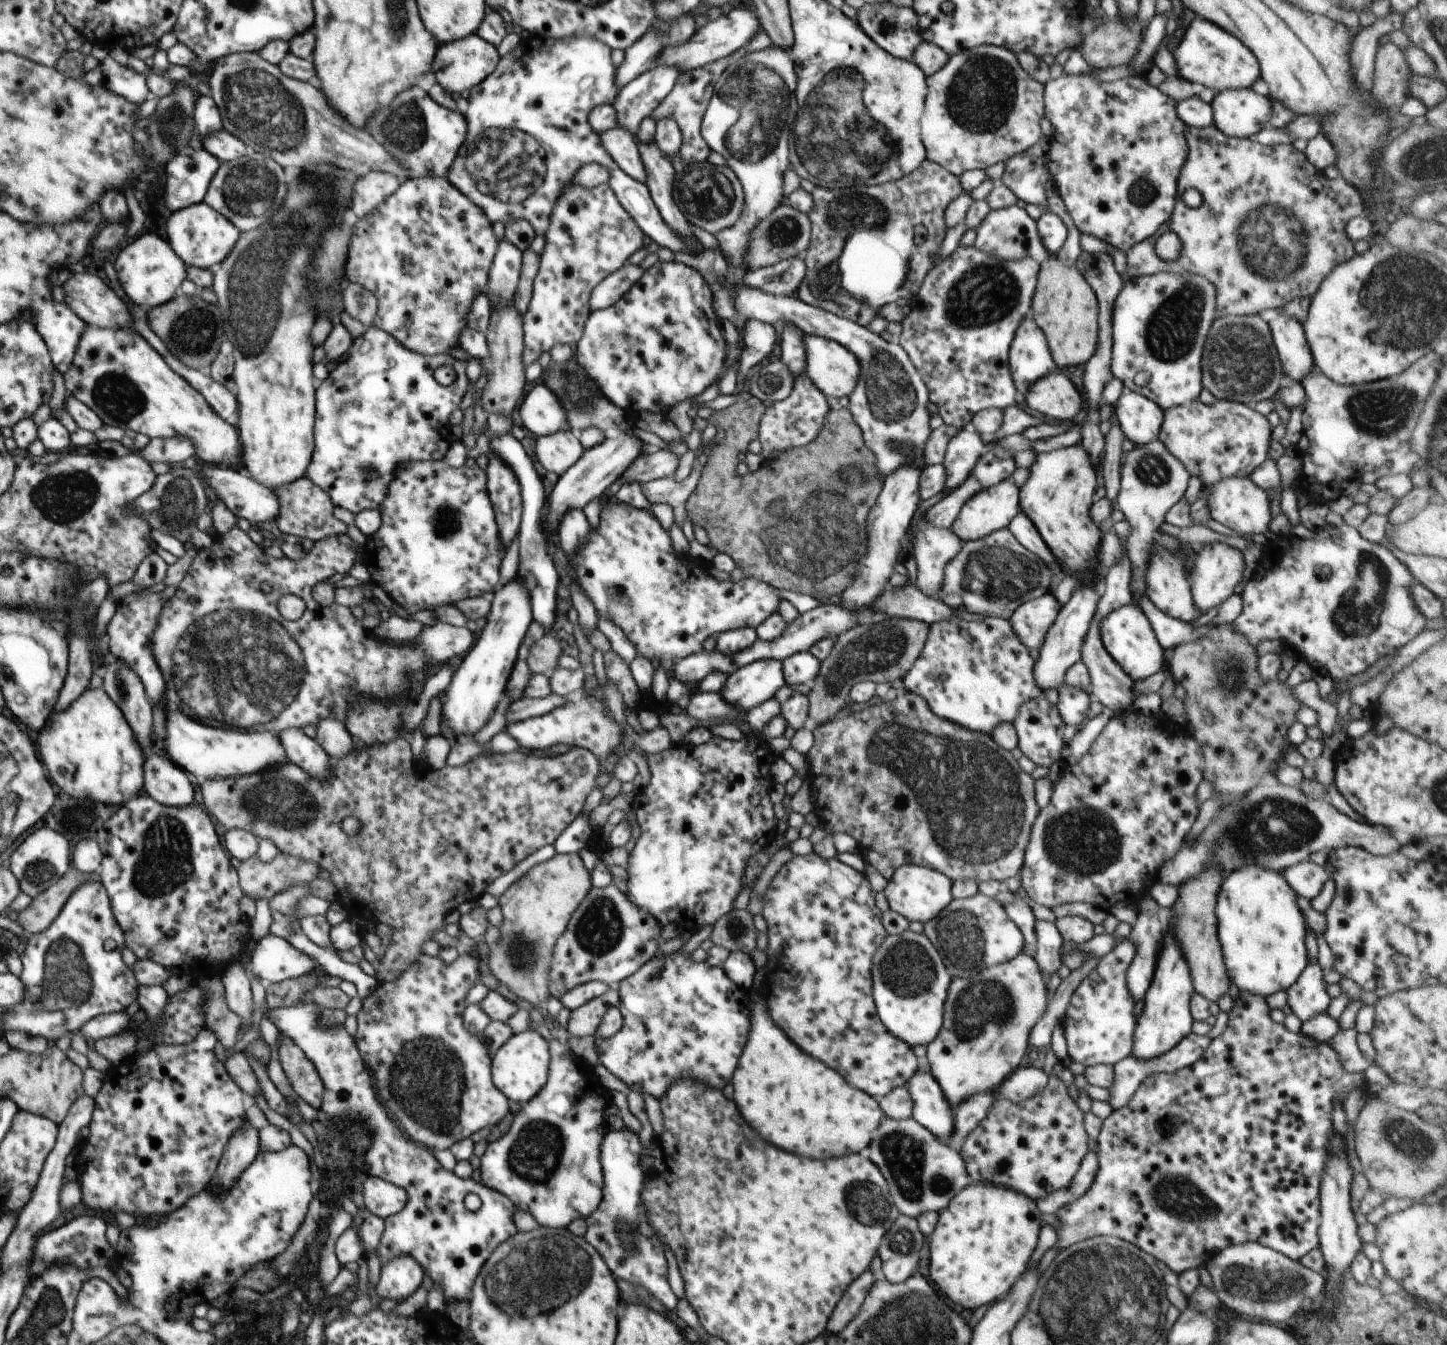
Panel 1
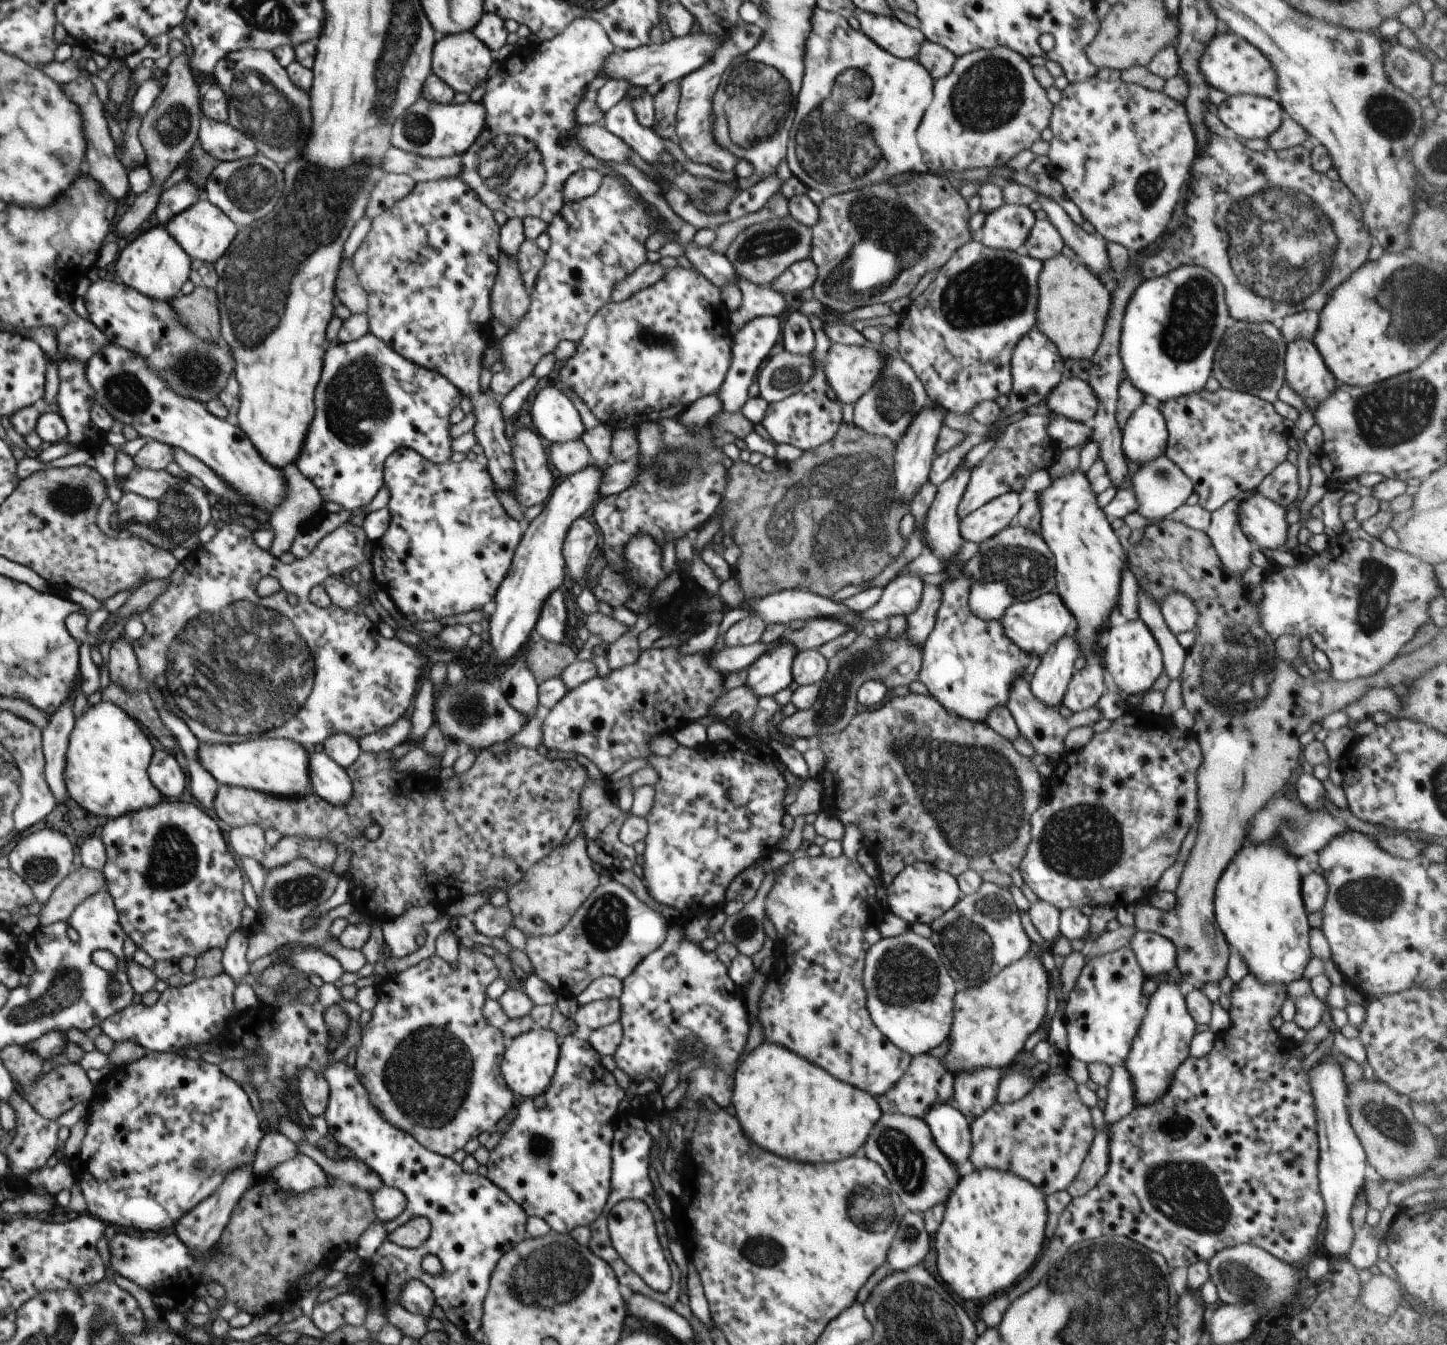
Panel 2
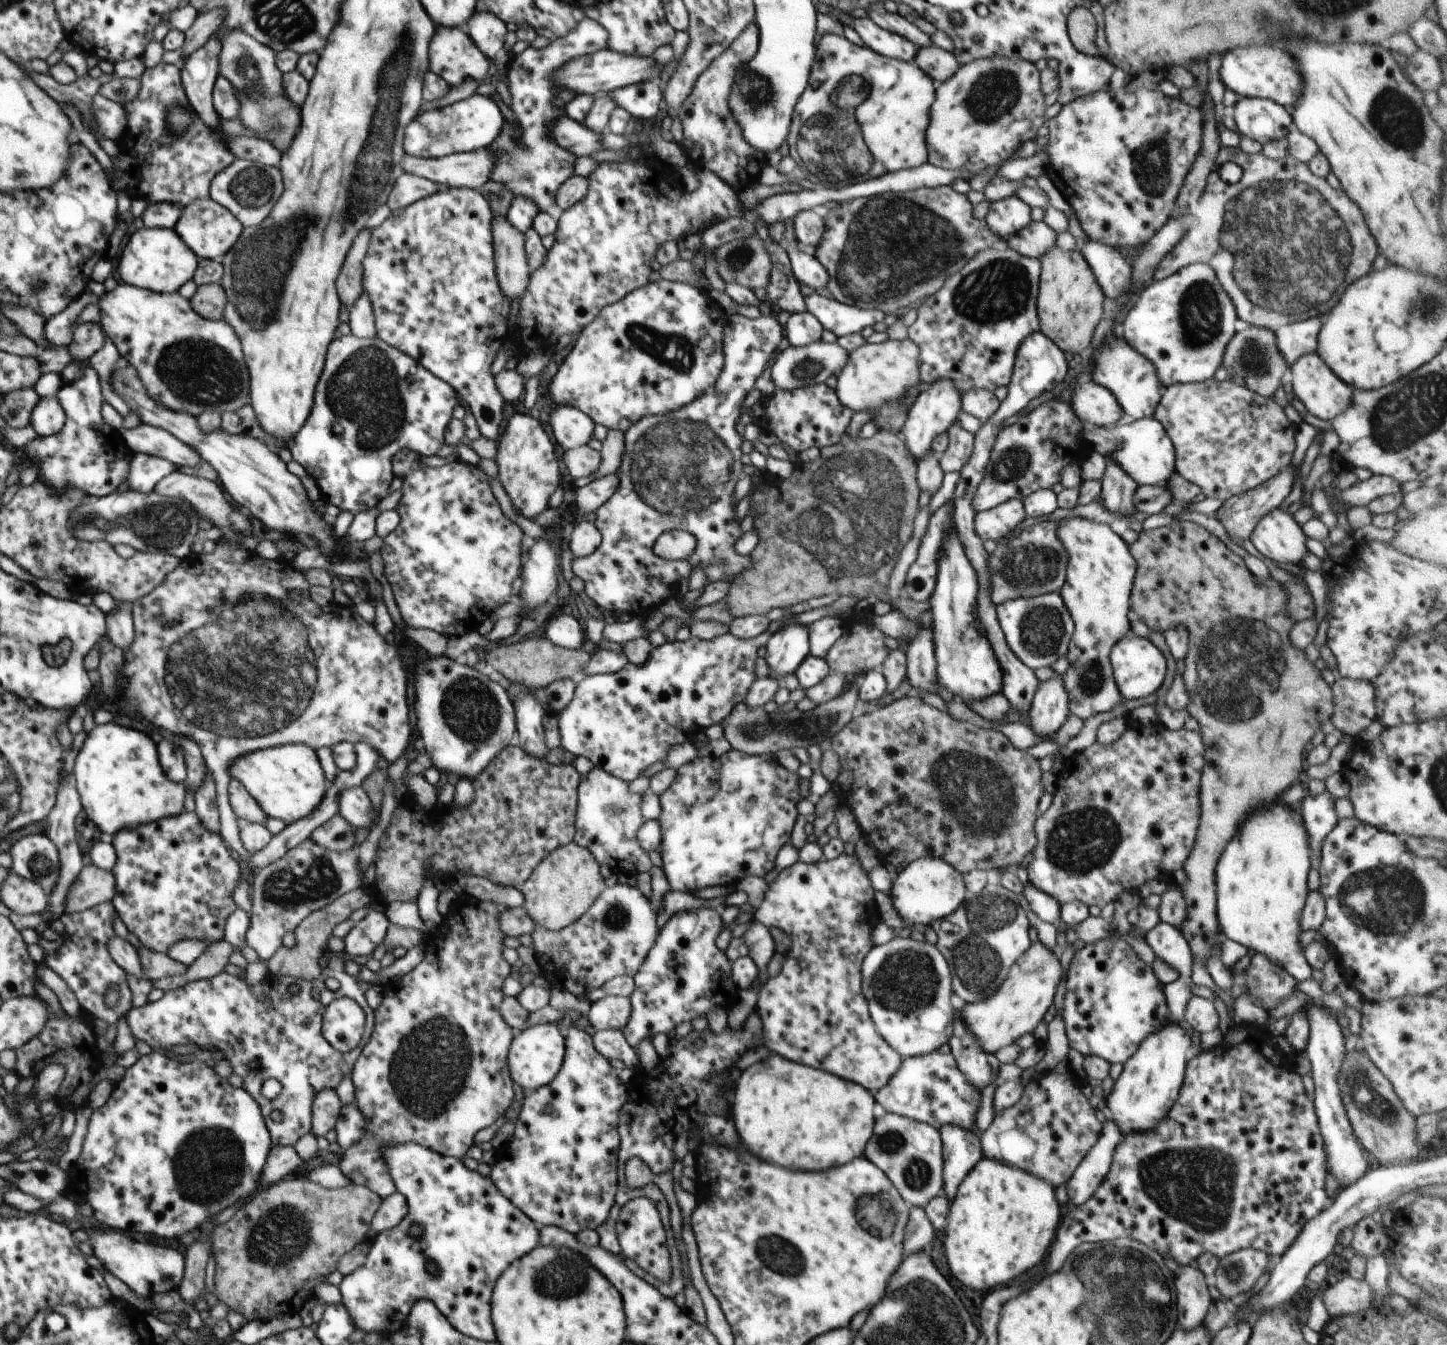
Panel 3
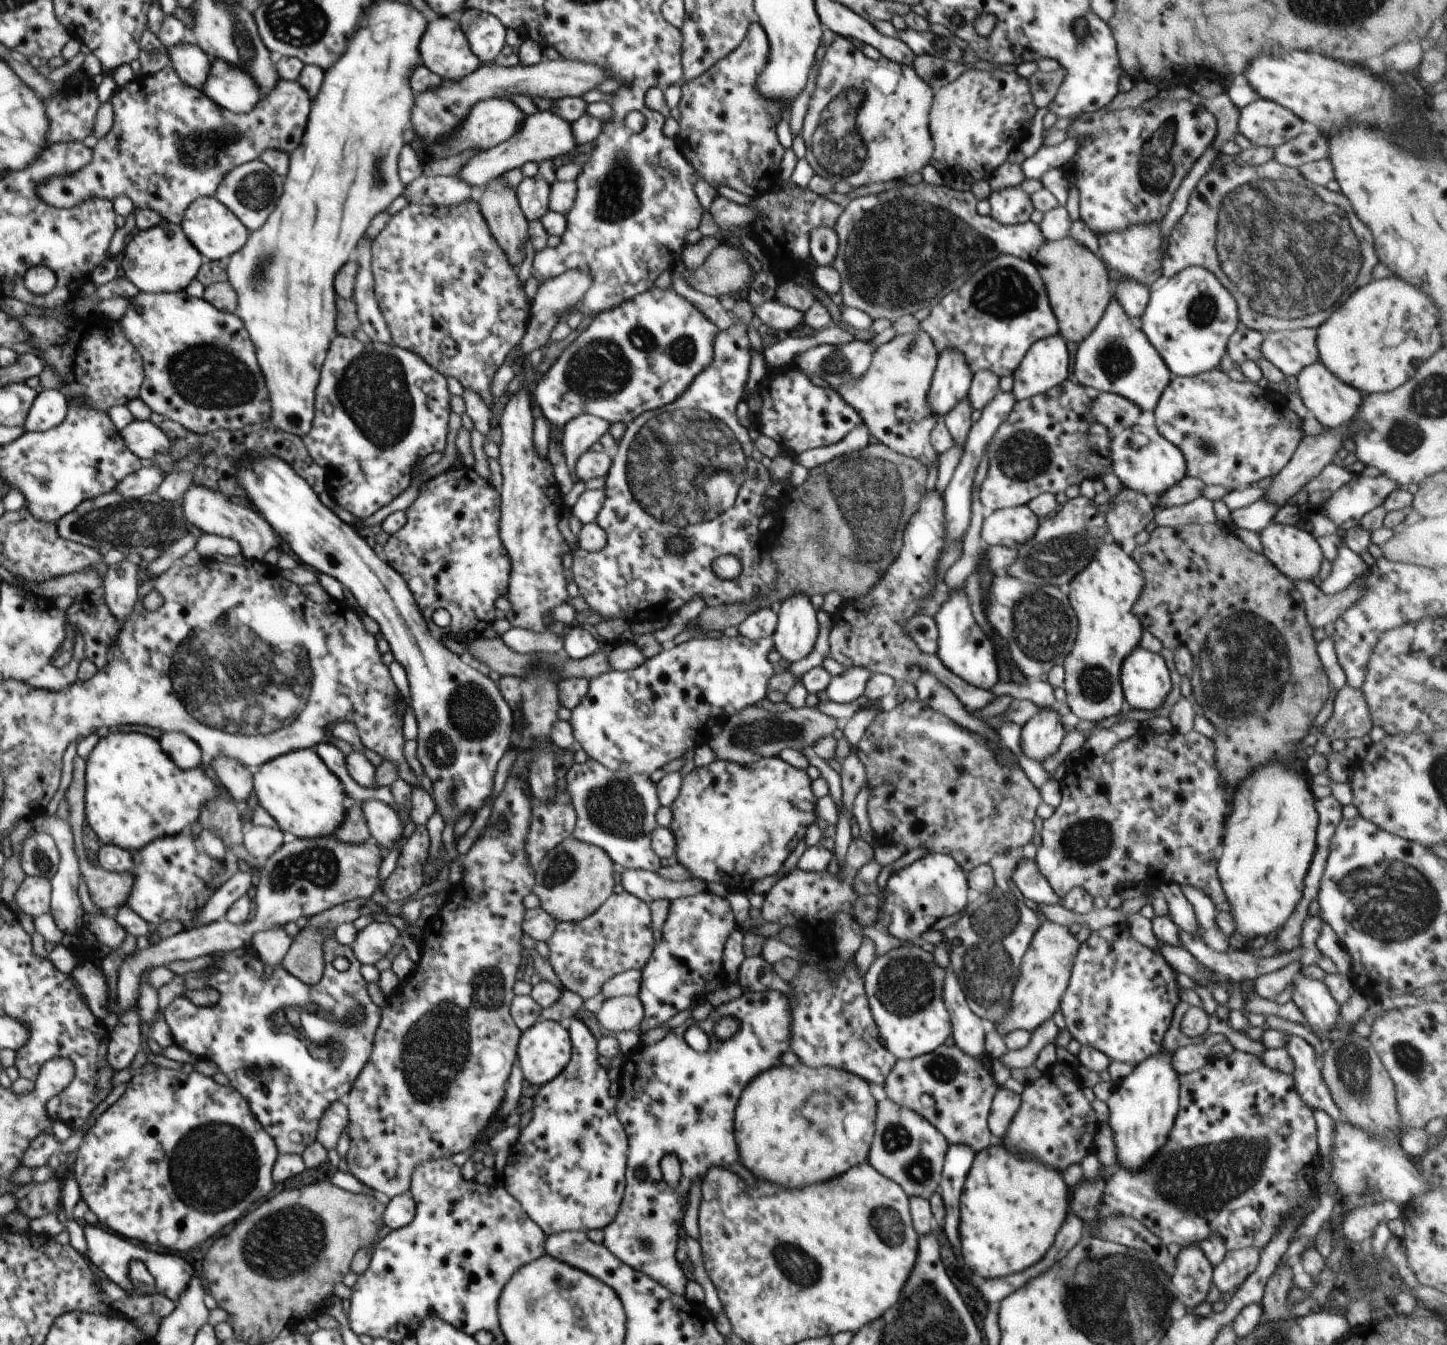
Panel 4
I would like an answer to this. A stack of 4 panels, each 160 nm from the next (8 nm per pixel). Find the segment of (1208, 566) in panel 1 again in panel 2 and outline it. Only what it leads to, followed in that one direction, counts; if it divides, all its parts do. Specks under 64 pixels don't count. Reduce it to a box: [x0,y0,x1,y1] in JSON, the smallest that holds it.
[1206,495,1254,575]

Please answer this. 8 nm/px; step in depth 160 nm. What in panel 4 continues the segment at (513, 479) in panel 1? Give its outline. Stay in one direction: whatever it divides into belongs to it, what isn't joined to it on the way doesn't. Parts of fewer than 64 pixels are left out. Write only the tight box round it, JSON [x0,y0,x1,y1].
[371,200,532,404]

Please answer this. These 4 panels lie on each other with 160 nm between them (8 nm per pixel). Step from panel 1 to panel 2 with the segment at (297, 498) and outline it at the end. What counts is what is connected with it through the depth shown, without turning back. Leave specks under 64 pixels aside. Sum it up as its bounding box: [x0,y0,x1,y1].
[268,463,324,558]

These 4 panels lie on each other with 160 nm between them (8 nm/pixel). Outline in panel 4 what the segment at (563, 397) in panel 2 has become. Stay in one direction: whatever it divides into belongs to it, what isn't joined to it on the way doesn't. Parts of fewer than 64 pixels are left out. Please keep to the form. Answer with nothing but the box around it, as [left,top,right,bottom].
[561,414,610,484]

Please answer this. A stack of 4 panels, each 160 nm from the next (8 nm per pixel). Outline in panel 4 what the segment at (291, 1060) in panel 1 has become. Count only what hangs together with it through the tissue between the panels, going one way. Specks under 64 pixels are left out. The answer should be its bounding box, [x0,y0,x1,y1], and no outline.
[317,1100,349,1150]

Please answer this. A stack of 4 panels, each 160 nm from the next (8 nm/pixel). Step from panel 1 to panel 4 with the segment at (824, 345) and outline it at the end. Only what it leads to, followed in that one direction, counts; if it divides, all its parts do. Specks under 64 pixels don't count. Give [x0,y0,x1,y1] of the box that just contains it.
[838,330,939,468]

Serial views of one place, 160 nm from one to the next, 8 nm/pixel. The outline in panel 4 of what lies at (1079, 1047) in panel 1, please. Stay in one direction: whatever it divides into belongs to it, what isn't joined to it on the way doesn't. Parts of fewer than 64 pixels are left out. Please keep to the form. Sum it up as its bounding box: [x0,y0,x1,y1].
[1059,922,1181,1066]

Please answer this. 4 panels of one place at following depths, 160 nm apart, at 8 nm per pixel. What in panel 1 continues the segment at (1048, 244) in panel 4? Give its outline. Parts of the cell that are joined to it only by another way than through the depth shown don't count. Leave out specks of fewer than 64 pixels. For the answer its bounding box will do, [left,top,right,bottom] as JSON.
[1029,256,1099,369]

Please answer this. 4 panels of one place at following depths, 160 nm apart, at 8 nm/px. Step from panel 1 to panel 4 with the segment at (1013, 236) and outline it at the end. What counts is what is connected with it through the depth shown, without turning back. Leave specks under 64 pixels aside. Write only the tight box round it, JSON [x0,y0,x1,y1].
[987,185,1035,225]

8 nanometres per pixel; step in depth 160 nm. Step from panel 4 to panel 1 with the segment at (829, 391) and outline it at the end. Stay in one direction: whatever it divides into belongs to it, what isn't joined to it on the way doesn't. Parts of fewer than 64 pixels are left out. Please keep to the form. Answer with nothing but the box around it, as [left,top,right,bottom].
[759,368,830,458]

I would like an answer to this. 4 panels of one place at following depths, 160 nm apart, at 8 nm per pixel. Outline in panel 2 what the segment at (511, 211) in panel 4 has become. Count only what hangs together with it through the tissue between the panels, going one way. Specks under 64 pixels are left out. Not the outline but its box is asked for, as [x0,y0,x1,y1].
[491,253,531,331]

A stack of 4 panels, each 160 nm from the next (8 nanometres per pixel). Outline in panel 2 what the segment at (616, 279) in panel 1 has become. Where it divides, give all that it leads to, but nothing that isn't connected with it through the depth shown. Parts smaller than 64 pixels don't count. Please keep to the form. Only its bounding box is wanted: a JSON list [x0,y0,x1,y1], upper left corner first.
[611,261,667,302]

